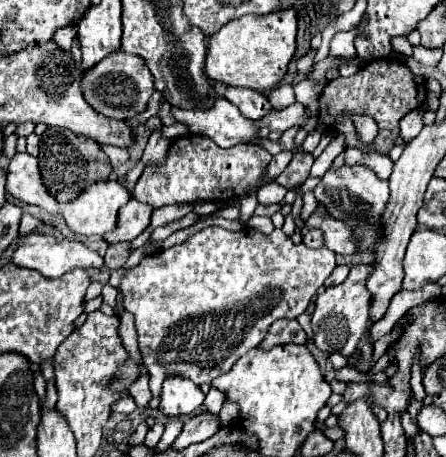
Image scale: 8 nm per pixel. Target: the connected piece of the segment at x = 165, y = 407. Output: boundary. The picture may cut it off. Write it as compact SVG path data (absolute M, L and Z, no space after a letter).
M172 376L164 380L160 398L162 398L160 404L162 414L174 418L174 416L188 416L194 410L198 410L204 402L204 392L190 380Z

